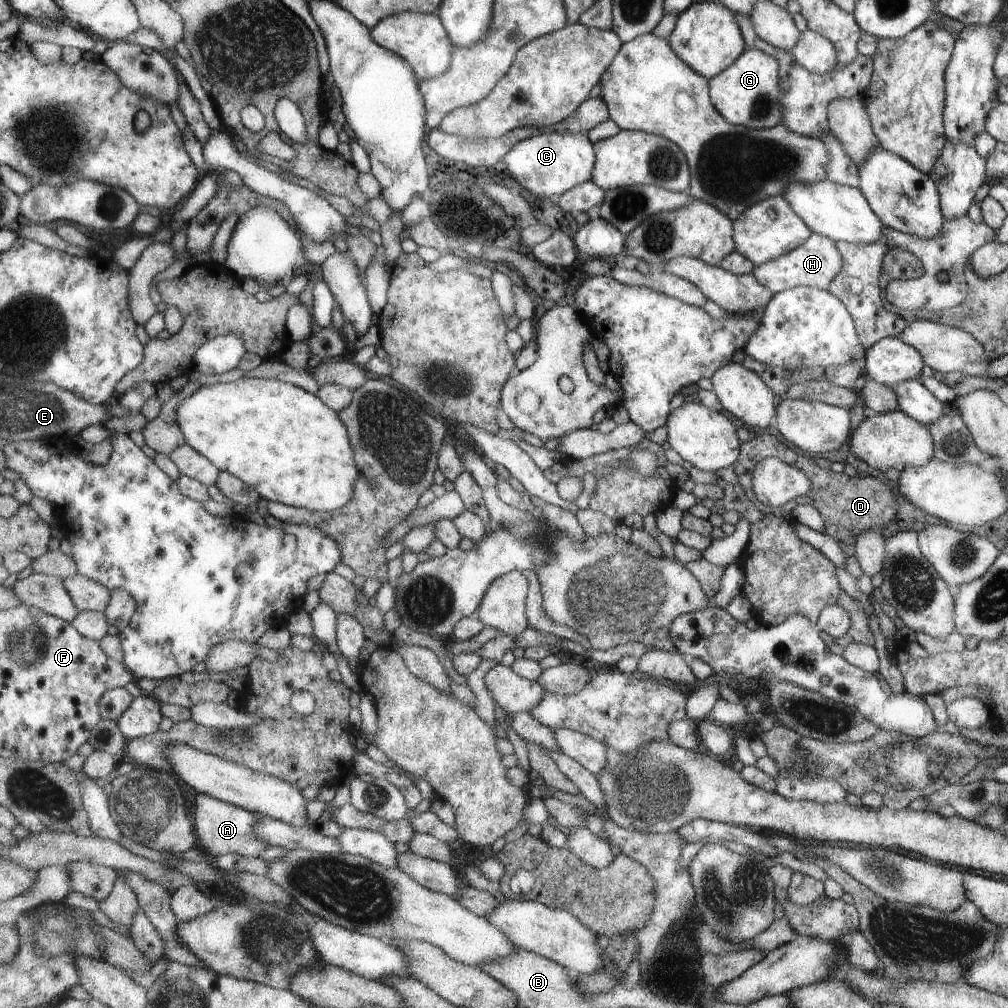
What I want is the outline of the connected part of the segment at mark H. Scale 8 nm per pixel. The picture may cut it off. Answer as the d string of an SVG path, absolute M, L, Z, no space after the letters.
M812 233L806 239L806 243L778 258L759 264L751 274L773 295L800 285L827 290L831 280L834 279L835 275L838 275L841 268L842 254L839 253L835 242L821 234Z

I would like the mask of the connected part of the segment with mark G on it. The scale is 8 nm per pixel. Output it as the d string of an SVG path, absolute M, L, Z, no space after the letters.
M745 47L745 51L730 65L725 68L714 79L709 80L708 97L711 105L725 118L727 122L733 125L742 125L751 129L772 128L781 123L782 105L779 104L779 96L782 95L778 86L779 68L778 61L773 56L768 56L761 50Z

